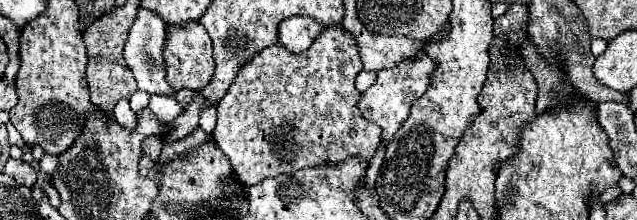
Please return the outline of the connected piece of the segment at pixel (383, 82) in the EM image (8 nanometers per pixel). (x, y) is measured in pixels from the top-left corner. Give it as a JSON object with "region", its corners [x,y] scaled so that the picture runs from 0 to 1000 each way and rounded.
{"region":[[[664,232],[651,268],[633,268],[630,286],[623,286],[614,314],[592,323],[592,368],[589,368],[586,395],[579,395],[570,423],[570,441],[564,459],[564,495],[567,495],[567,523],[573,541],[592,559],[601,586],[598,632],[604,650],[611,650],[617,632],[620,595],[636,550],[636,532],[642,514],[642,486],[670,414],[673,368],[677,368],[677,341],[683,332],[683,305],[686,305],[686,286],[677,259],[670,259],[670,241]]]}

